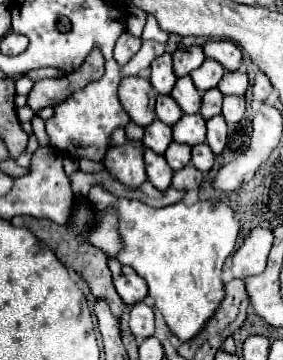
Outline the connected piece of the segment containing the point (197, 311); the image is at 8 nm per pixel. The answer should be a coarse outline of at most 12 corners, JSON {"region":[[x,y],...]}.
{"region":[[222,202],[116,206],[118,260],[192,340],[224,300],[234,212]]}

